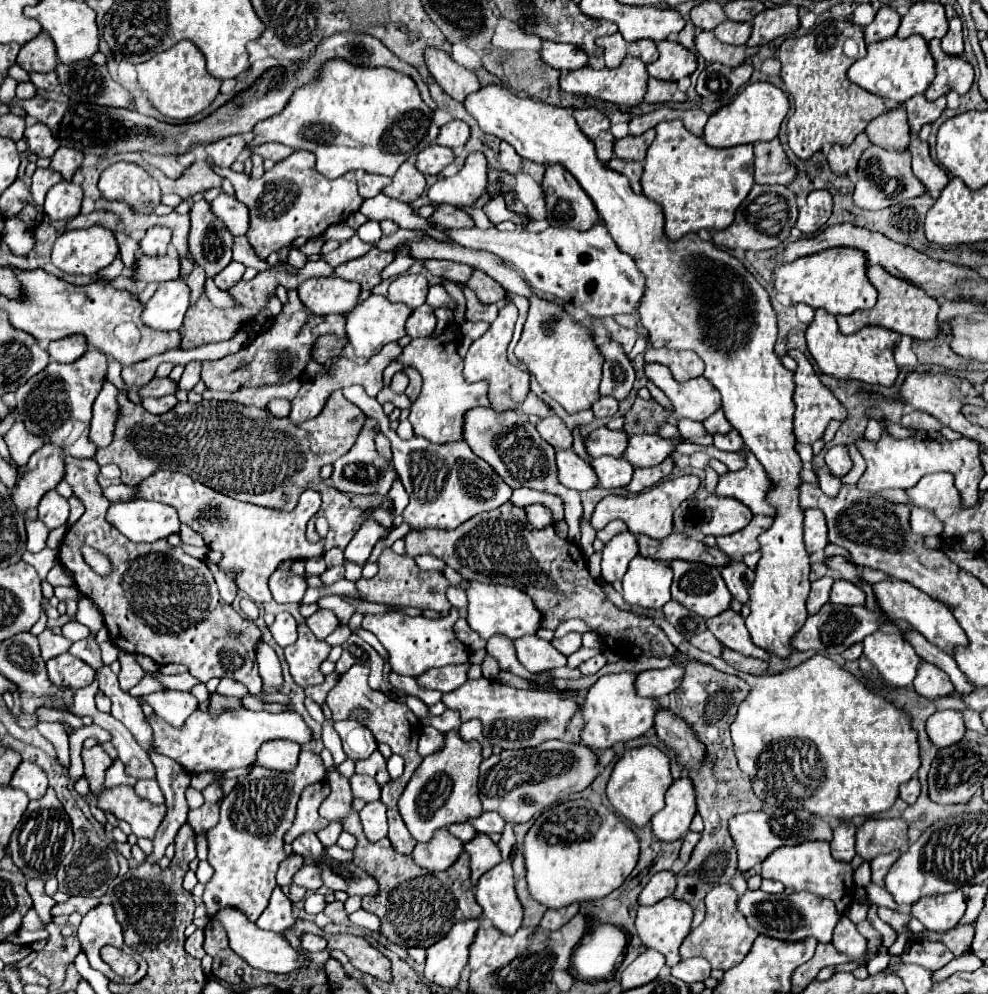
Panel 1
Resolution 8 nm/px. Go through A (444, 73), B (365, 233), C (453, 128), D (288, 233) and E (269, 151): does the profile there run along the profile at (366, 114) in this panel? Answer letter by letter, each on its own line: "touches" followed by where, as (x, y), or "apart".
A: apart
B: apart
C: touches (436, 135)
D: touches (314, 161)
E: touches (272, 141)

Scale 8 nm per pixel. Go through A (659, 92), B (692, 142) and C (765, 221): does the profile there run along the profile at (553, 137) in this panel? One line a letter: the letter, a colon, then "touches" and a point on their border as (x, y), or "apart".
A: apart
B: touches (663, 220)
C: touches (718, 246)

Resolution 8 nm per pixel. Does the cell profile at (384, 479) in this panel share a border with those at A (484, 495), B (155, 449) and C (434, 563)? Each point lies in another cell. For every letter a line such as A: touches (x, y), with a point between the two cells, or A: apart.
A: touches (375, 421)
B: touches (353, 444)
C: apart

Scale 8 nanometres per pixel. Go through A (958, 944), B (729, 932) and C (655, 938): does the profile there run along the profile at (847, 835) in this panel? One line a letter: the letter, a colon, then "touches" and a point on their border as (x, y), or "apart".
A: apart
B: apart
C: apart

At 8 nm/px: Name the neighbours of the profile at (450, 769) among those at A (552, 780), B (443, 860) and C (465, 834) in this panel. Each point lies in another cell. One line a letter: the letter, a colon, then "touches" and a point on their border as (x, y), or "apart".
A: touches (477, 787)
B: touches (433, 835)
C: touches (457, 822)

